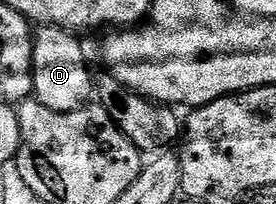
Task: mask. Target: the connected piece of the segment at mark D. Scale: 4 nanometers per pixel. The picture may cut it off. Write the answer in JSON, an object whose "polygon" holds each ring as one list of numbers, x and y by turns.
{"polygon":[[42,26,34,34,34,92,33,97,52,112,72,112,91,101,96,82,90,78,86,54,71,31,61,26]]}

